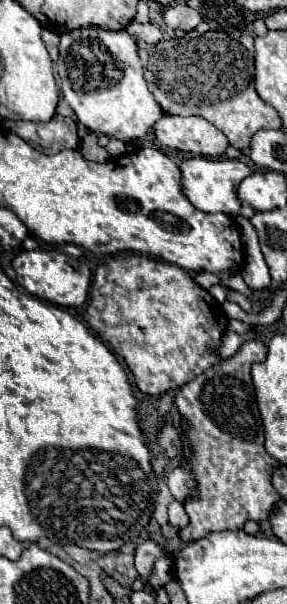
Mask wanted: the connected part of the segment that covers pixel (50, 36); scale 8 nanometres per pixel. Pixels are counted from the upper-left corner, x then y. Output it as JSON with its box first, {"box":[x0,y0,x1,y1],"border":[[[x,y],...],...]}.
{"box":[42,30,60,62],"border":[[[44,30],[44,32],[42,32],[42,40],[44,40],[44,44],[46,44],[46,50],[48,50],[50,58],[56,62],[56,60],[58,60],[58,44],[60,44],[60,36],[54,34],[54,32],[50,32],[50,30]]]}

